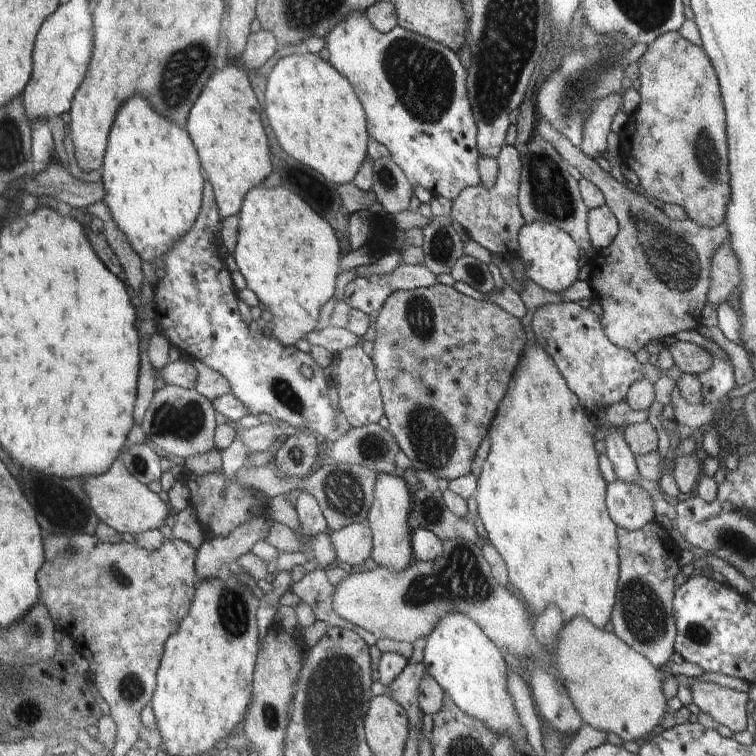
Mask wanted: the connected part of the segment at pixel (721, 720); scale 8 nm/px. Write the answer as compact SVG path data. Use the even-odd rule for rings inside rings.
M704 680L694 682L689 688L693 698L693 703L701 711L708 713L718 724L723 724L732 732L744 732L748 726L748 693L723 687L717 683Z

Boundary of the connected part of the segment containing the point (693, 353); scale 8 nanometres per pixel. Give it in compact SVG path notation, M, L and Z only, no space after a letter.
M677 341L670 346L665 345L665 348L682 373L699 375L712 366L711 354L696 343Z

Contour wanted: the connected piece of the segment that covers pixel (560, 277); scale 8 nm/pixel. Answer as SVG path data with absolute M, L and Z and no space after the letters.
M534 221L532 224L525 224L519 230L518 242L518 257L524 264L527 276L544 290L560 294L578 280L581 267L578 258L581 250L572 237L561 228L542 221Z

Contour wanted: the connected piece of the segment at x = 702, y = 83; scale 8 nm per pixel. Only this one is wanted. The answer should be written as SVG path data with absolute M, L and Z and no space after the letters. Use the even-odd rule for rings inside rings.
M679 32L659 36L639 58L640 106L619 138L619 158L634 170L642 188L662 202L678 205L698 226L714 228L725 222L730 202L729 152L726 148L724 106L714 68L702 47L694 46Z

